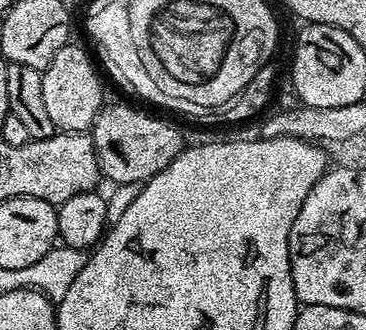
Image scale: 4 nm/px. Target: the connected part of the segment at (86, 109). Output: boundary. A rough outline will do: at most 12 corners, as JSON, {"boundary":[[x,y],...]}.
{"boundary":[[68,41],[42,72],[55,128],[90,132],[105,106],[92,52]]}

